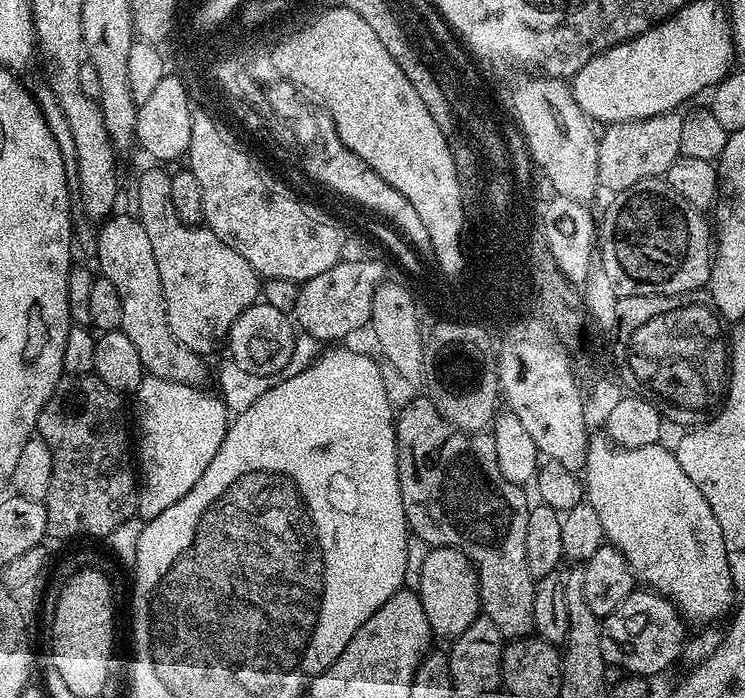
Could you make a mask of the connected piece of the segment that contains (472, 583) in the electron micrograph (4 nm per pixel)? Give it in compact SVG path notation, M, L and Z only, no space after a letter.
M458 548L429 550L422 565L418 595L422 602L422 610L426 610L426 618L437 637L461 636L476 621L477 616L481 615L480 587L475 571Z

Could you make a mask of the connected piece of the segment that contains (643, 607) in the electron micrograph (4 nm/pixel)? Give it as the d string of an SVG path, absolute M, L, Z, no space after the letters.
M633 589L626 601L601 621L602 656L609 667L616 666L629 675L649 678L681 657L686 639L684 627L680 612L665 596L651 589Z

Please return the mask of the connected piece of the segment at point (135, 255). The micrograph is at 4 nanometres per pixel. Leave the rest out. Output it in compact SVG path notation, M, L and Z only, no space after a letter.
M135 215L109 216L99 225L96 233L94 259L96 259L95 267L99 275L110 278L110 282L114 282L115 288L118 289L118 298L122 298L122 322L119 331L124 332L126 338L130 338L130 342L134 342L138 350L138 358L142 358L145 373L183 384L203 385L205 383L203 380L208 376L207 370L204 369L205 361L197 352L192 352L186 346L182 346L182 342L174 338L168 325L162 294L162 278L158 278L158 262L154 262L154 249L150 247L150 237L146 235L146 226L142 226L142 222Z

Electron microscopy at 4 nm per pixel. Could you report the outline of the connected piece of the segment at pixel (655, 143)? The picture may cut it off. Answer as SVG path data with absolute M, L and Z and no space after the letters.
M679 111L654 114L650 118L607 125L599 133L598 178L601 189L609 188L615 194L643 180L663 177L676 159L681 156L682 122Z

